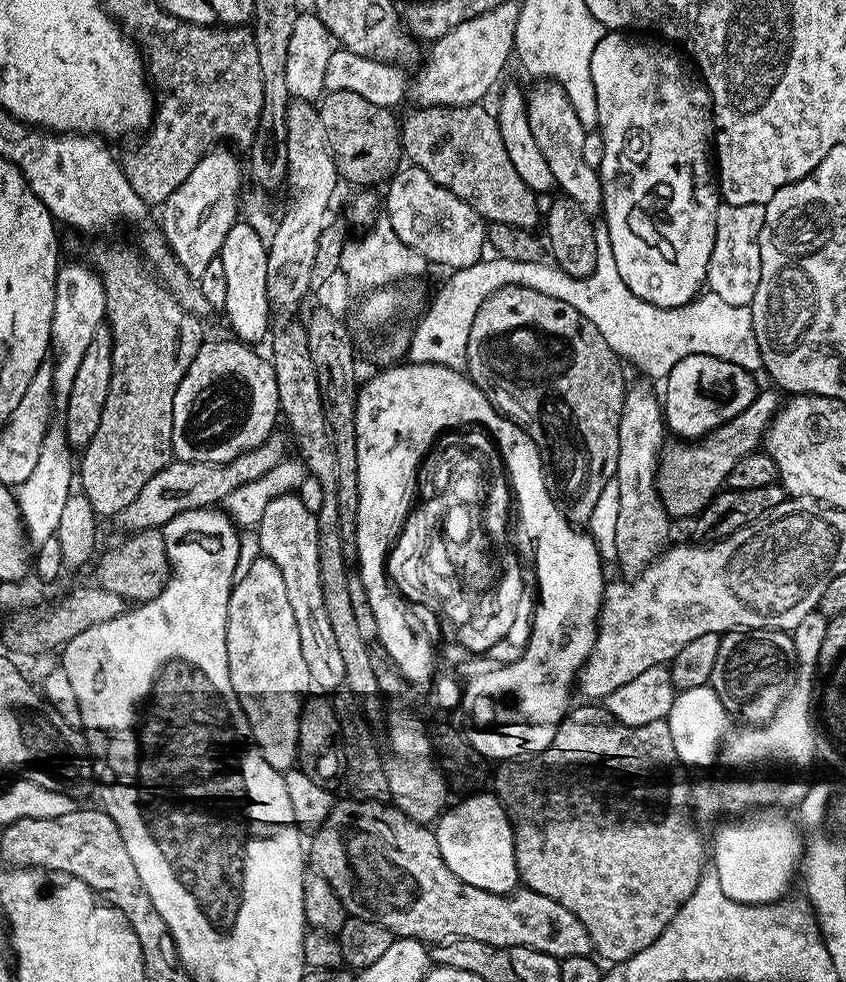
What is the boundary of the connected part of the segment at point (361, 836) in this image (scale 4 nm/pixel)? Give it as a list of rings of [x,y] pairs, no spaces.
[[[337,799],[333,803],[326,822],[320,828],[316,829],[315,832],[311,833],[310,840],[312,840],[312,845],[307,845],[306,848],[306,856],[310,861],[311,871],[322,874],[322,878],[326,878],[326,882],[330,882],[330,887],[334,889],[334,894],[338,894],[338,898],[349,916],[362,918],[366,922],[378,922],[378,926],[386,926],[386,930],[390,930],[393,937],[420,940],[428,946],[444,944],[447,940],[474,938],[474,942],[486,942],[490,946],[505,950],[514,946],[530,946],[534,950],[542,950],[542,954],[550,954],[558,961],[565,960],[566,958],[582,958],[583,956],[593,955],[594,949],[590,942],[590,934],[586,934],[586,926],[582,926],[582,922],[578,922],[578,918],[574,918],[574,914],[570,914],[570,910],[566,910],[566,906],[562,906],[562,902],[554,902],[554,898],[546,898],[542,894],[527,890],[516,890],[511,895],[505,894],[498,896],[496,894],[490,894],[486,890],[478,890],[478,886],[463,884],[450,870],[450,866],[446,866],[446,862],[438,850],[436,833],[431,827],[417,823],[416,820],[410,819],[405,812],[393,810],[387,803],[379,800],[351,799]]]

